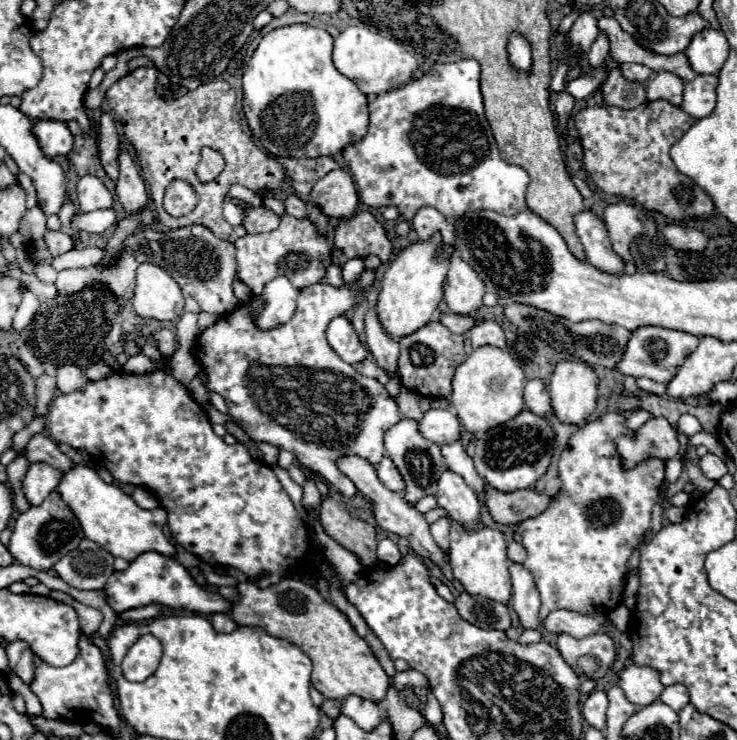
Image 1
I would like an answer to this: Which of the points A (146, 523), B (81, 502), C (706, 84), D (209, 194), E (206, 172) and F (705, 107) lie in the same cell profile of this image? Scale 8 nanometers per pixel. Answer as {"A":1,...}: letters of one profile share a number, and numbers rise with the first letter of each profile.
{"A":1,"B":1,"C":2,"D":3,"E":4,"F":2}

